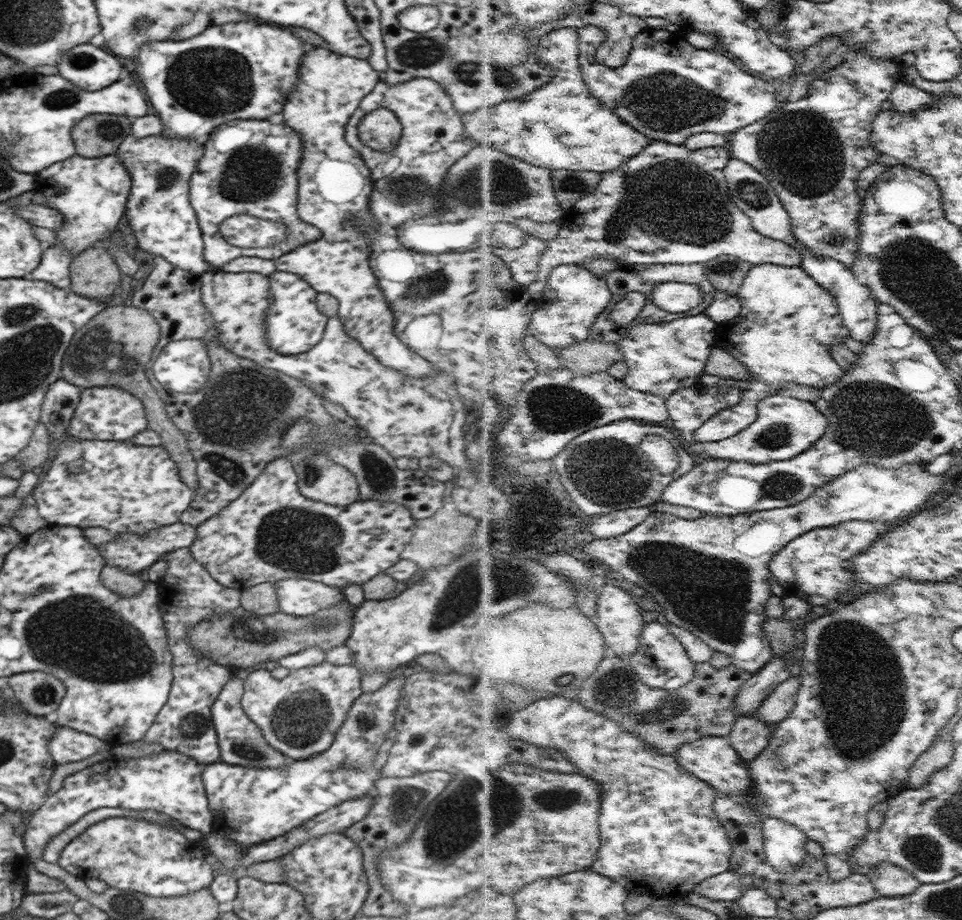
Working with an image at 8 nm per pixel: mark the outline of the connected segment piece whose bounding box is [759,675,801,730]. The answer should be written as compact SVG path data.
M800 675L793 676L786 682L783 682L777 689L766 699L763 707L759 711L759 716L764 718L772 725L772 729L778 729L778 726L786 721L796 708L798 695L801 689Z

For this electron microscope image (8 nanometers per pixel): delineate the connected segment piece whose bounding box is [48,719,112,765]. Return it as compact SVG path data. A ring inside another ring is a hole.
M54 719L52 724L56 726L56 733L51 736L48 748L56 765L84 760L92 754L112 748L95 736L58 725Z

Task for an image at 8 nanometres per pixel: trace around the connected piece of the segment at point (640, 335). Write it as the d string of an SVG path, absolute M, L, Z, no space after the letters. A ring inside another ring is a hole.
M629 292L611 312L614 322L629 328L629 333L619 342L629 366L624 380L634 389L668 399L682 389L684 378L702 378L707 372L720 324L707 313L680 315L678 319L664 323L641 323L637 320L646 304L644 296L644 292Z

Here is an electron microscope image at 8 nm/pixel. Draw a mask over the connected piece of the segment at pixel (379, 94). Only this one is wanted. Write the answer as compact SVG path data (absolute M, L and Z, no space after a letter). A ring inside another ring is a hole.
M414 78L400 84L378 81L352 114L346 126L345 140L359 153L372 173L374 194L369 196L369 211L375 224L387 231L393 231L411 218L438 212L442 201L438 200L437 194L443 188L446 173L459 158L476 146L468 137L462 116L454 109L448 92L428 78ZM378 108L394 112L402 126L402 135L394 151L384 153L370 149L358 137L358 124L362 118Z

